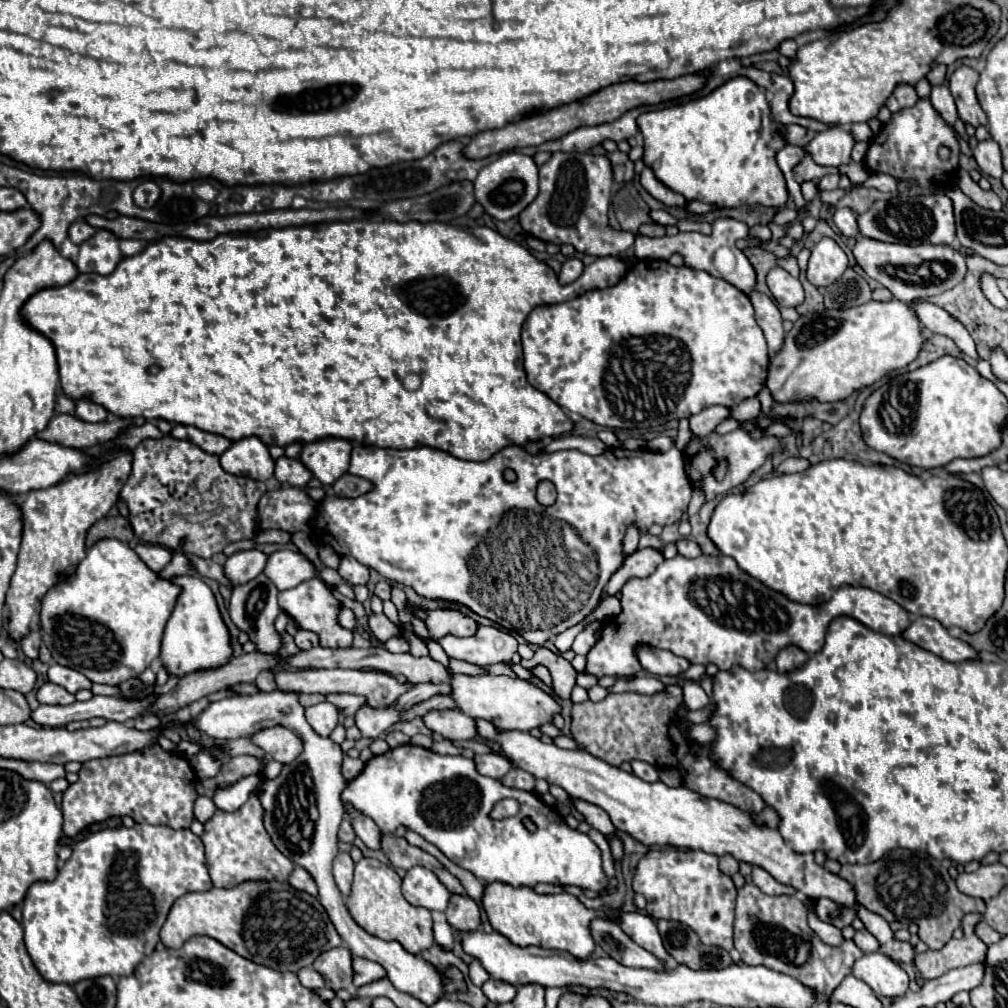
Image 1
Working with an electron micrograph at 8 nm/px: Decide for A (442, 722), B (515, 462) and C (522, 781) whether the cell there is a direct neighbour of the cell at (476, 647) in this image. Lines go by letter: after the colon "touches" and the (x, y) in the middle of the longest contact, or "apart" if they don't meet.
A: apart
B: touches (505, 629)
C: apart

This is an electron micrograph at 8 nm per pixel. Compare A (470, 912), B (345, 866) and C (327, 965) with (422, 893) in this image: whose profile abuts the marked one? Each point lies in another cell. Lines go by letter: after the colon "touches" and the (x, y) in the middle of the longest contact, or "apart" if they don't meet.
A: touches (447, 902)
B: apart
C: apart

